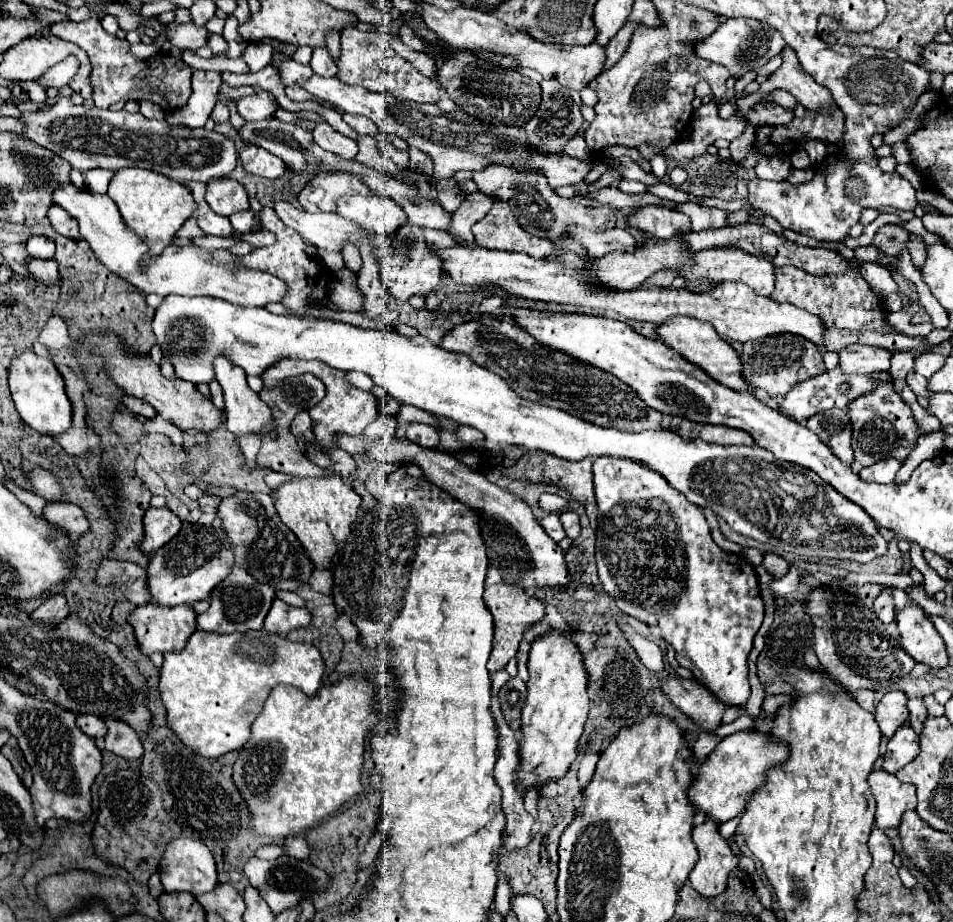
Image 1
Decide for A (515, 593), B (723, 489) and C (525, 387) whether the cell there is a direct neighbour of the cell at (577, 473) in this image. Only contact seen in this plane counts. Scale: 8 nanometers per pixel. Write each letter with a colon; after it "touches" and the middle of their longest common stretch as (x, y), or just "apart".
A: apart
B: touches (558, 457)
C: apart

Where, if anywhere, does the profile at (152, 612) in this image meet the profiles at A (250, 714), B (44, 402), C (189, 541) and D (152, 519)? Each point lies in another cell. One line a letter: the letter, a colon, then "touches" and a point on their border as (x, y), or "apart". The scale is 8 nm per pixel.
A: touches (184, 645)
B: apart
C: touches (169, 606)
D: apart

